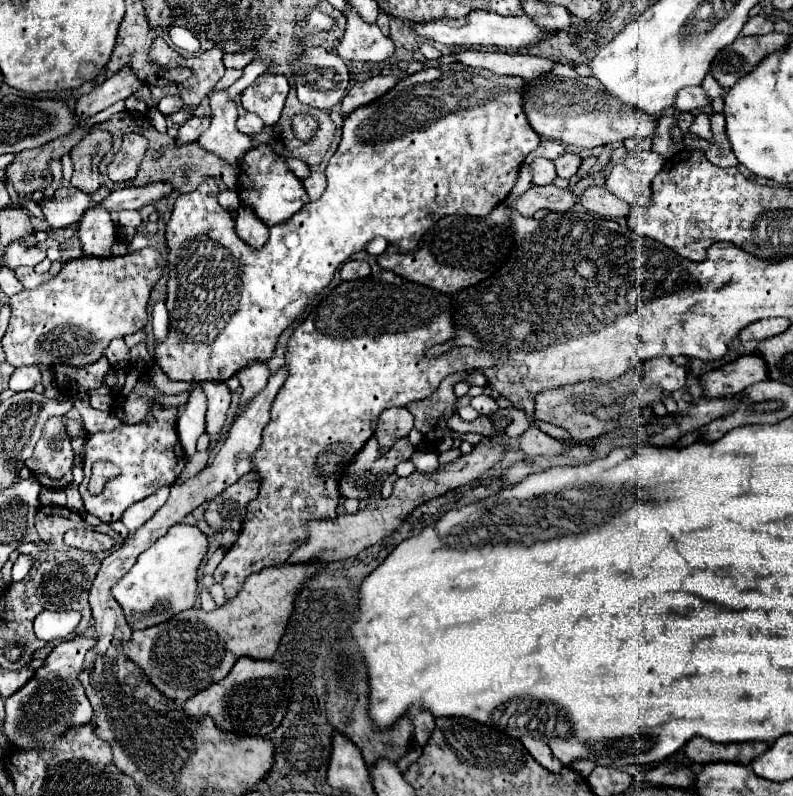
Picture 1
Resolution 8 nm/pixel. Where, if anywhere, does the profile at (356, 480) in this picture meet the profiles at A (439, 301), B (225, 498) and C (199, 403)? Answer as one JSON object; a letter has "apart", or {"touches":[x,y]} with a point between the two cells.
{"A":{"touches":[348,464]},"B":"apart","C":"apart"}

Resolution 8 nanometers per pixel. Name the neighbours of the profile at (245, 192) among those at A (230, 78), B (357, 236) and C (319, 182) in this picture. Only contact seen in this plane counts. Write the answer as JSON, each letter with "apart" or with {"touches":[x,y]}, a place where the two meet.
{"A":"apart","B":{"touches":[289,217]},"C":{"touches":[305,189]}}

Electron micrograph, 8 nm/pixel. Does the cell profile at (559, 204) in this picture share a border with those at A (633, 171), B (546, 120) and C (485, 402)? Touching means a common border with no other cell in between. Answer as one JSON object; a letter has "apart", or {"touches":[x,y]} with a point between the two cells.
{"A":"apart","B":"apart","C":"apart"}

